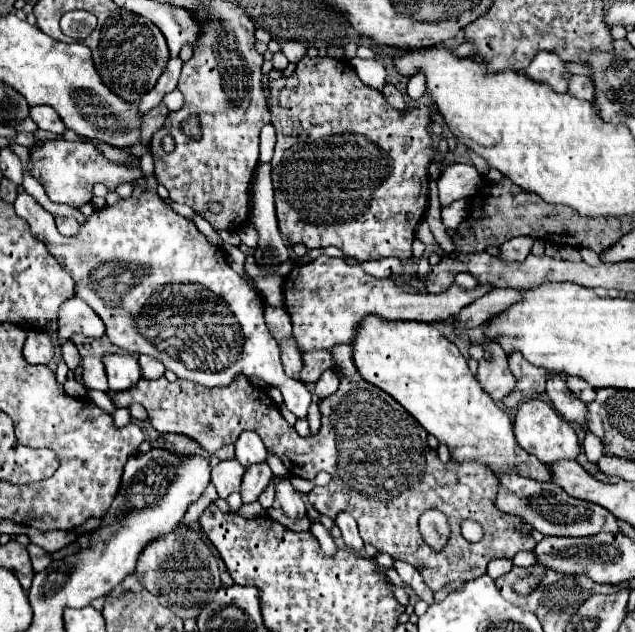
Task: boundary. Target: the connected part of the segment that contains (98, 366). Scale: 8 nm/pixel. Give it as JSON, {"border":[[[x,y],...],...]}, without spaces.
{"border":[[[84,357],[82,367],[84,367],[84,381],[86,381],[88,389],[108,391],[106,371],[104,371],[104,363],[100,359],[96,359],[96,357]]]}

